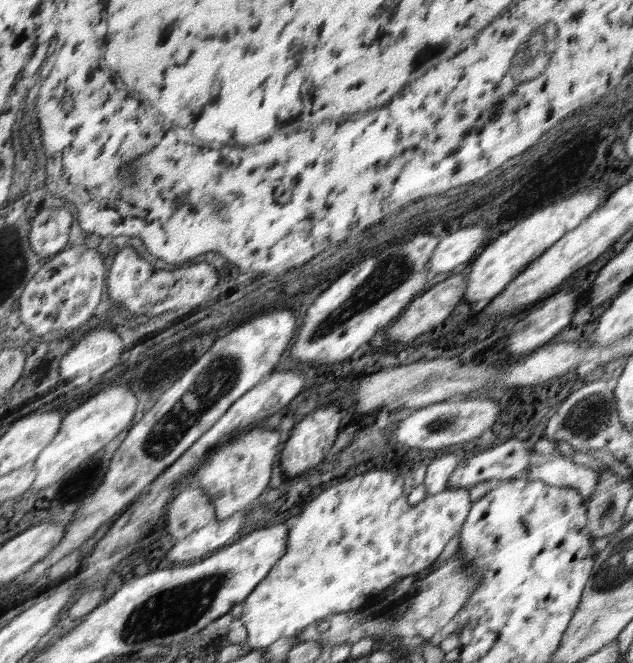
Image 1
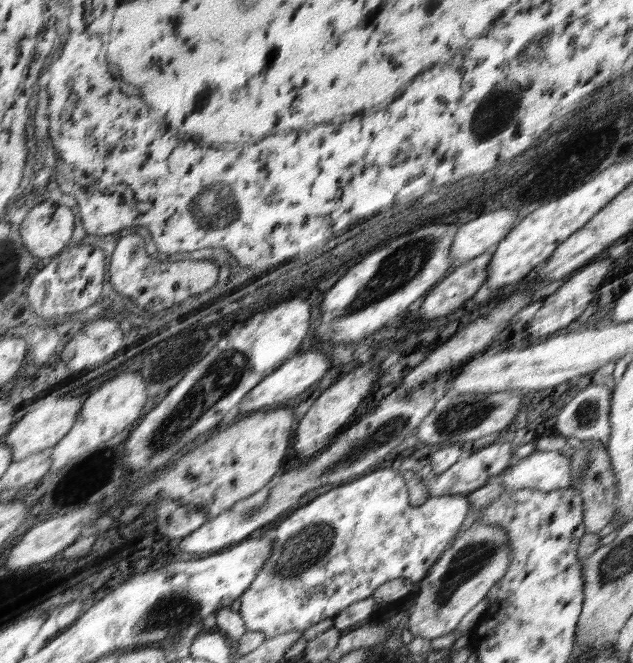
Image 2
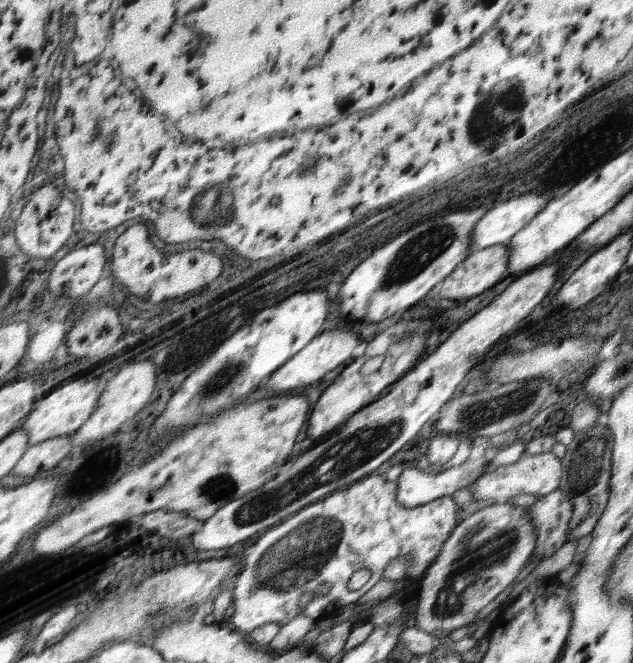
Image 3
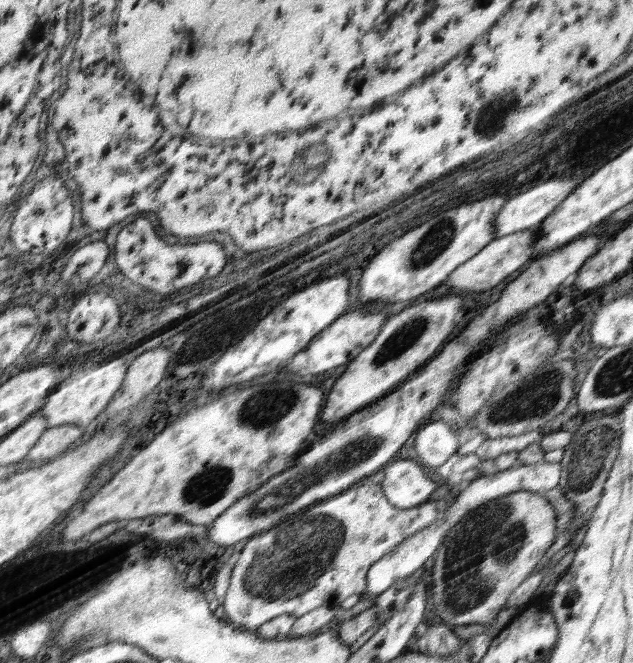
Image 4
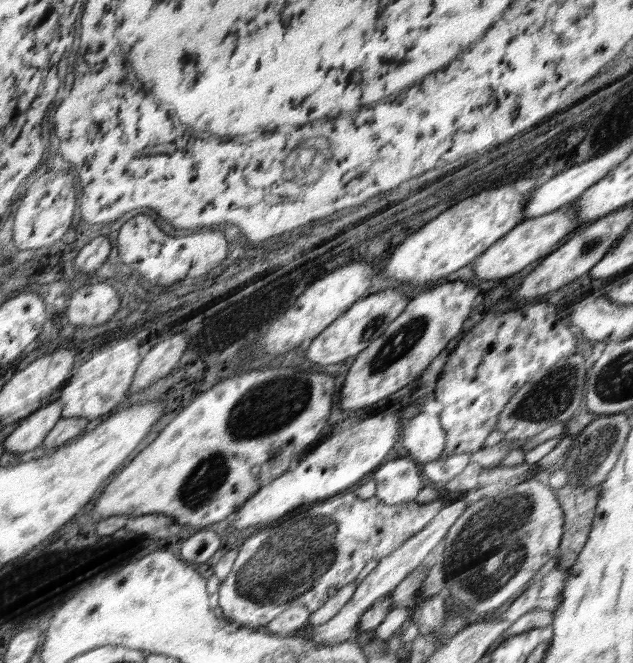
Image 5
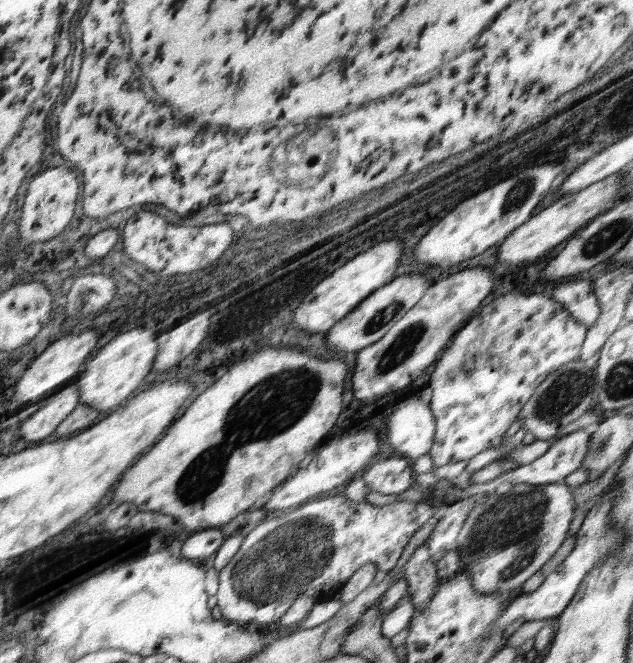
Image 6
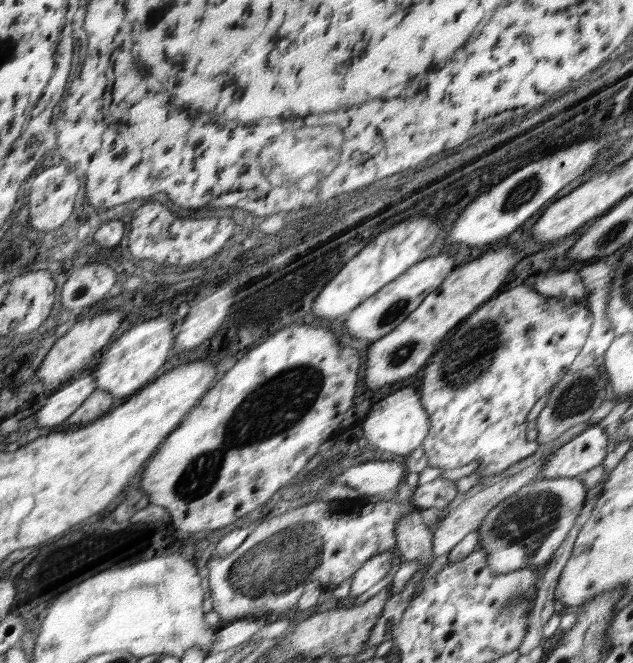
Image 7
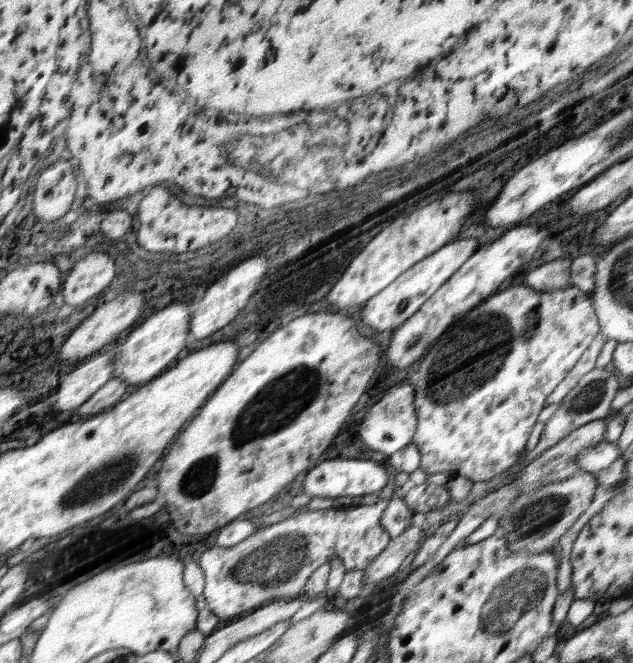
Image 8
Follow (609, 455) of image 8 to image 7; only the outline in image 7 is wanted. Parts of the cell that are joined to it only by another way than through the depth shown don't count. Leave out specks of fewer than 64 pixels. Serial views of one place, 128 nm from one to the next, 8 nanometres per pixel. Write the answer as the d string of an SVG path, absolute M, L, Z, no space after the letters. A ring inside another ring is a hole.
M594 425L574 436L569 442L552 452L540 479L580 477L584 472L600 466L613 450L606 429Z

